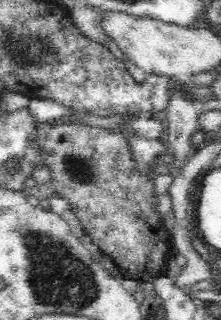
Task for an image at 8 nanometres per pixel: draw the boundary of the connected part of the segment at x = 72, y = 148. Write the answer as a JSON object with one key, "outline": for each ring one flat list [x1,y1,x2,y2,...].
{"outline":[[48,122,36,124,35,132,29,133,25,143,27,149,36,151,36,155,42,159,42,165,49,177,45,184,51,189,51,193,64,201,66,207,75,213,85,235,89,235,92,243,97,245,103,255,115,263,121,277,142,283,166,275,169,260,174,259,175,253,171,232,159,207,161,196,155,191,153,174,145,173,139,168,137,160,133,158,131,146,123,136,78,122,53,126]]}

